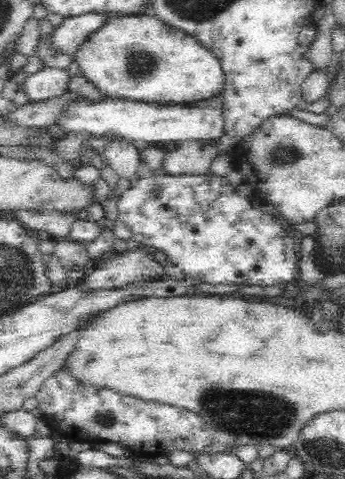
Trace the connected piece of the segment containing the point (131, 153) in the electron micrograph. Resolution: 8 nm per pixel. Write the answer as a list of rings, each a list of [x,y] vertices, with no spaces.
[[[110,141],[105,146],[103,163],[111,166],[121,178],[130,179],[137,174],[142,152],[133,146],[132,141]]]

